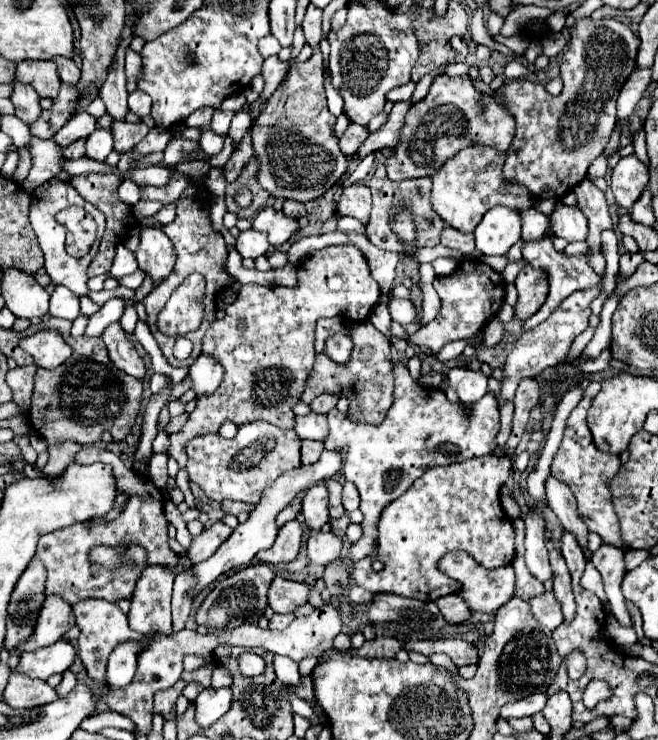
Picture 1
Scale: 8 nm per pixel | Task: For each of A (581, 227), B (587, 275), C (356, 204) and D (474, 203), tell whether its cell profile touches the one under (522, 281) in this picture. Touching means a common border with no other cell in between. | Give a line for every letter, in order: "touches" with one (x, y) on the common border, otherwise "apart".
A: apart
B: touches (547, 284)
C: apart
D: apart

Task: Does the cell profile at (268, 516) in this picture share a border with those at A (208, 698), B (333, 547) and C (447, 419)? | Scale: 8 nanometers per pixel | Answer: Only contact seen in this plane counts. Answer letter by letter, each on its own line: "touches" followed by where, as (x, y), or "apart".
A: apart
B: apart
C: touches (342, 462)

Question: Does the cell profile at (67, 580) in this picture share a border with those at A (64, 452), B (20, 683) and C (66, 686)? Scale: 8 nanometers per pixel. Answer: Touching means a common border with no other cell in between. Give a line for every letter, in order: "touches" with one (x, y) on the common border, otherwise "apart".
A: touches (78, 452)
B: apart
C: apart

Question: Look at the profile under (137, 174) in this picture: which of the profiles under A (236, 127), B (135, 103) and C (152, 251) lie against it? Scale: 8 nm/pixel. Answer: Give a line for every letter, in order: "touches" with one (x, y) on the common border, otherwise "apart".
A: apart
B: apart
C: apart

